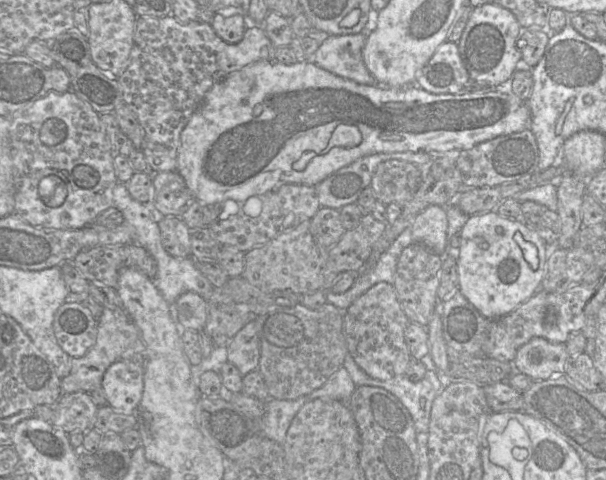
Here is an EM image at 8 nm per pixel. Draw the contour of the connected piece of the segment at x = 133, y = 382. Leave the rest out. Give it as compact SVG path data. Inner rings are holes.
M130 359L112 363L101 381L106 402L116 412L134 414L143 394L143 368Z

